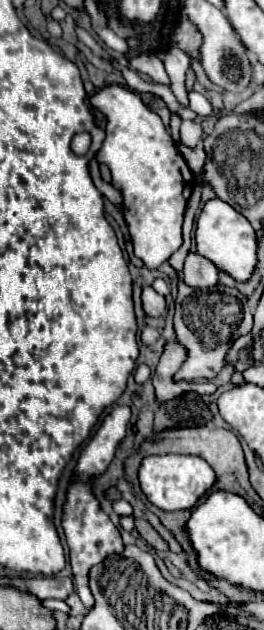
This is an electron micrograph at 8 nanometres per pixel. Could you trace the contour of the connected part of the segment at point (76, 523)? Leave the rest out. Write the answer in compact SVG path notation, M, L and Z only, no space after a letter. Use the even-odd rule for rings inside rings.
M115 406L103 418L95 436L85 444L85 448L79 454L79 460L75 464L75 470L73 470L73 476L71 476L71 482L69 482L69 488L67 488L67 498L65 498L65 504L63 504L61 526L63 526L63 532L65 532L65 540L69 544L69 562L71 562L71 570L73 570L75 592L79 594L85 608L93 606L93 596L89 592L89 582L87 582L91 566L103 562L109 554L121 554L123 552L123 542L121 542L119 530L109 520L109 516L101 510L101 504L95 496L93 478L103 474L107 470L107 466L111 464L111 460L115 456L115 450L117 450L117 444L125 436L129 418L131 418L131 410L127 406Z

